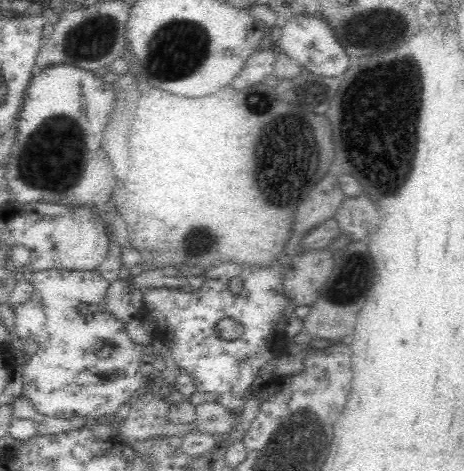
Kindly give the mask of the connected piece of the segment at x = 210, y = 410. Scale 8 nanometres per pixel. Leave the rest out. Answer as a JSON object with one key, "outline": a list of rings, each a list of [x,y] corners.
{"outline":[[[205,402],[196,407],[196,418],[185,427],[182,432],[192,435],[197,434],[229,434],[233,429],[232,412],[221,404],[211,404]]]}

